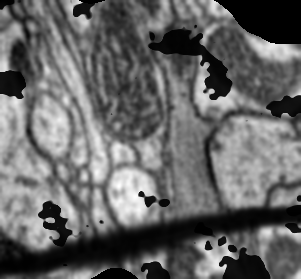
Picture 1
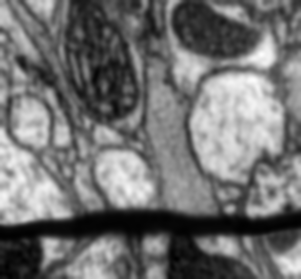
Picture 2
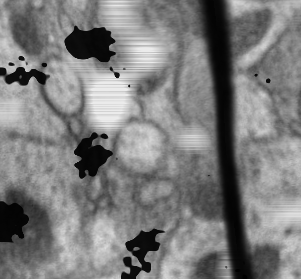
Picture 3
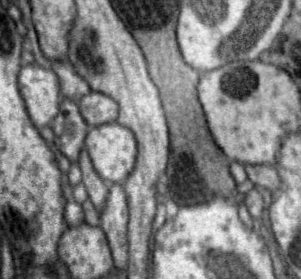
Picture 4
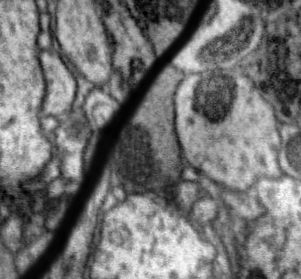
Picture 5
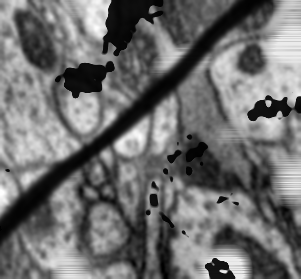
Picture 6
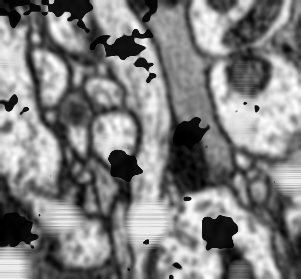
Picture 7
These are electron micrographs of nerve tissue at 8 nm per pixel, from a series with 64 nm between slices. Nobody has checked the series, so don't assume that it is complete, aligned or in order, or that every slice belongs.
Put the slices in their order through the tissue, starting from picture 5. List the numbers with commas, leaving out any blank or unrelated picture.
5, 7, 4, 6, 3, 1, 2

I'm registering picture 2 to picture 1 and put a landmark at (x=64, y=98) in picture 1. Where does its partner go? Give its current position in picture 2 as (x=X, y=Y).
(x=38, y=93)

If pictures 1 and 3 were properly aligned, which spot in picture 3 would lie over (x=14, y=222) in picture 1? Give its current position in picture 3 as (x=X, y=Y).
(x=27, y=183)

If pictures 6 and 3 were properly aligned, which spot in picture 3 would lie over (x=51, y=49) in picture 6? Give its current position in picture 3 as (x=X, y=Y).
(x=38, y=32)

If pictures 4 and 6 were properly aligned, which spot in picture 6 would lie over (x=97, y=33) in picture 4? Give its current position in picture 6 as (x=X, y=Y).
(x=144, y=48)

